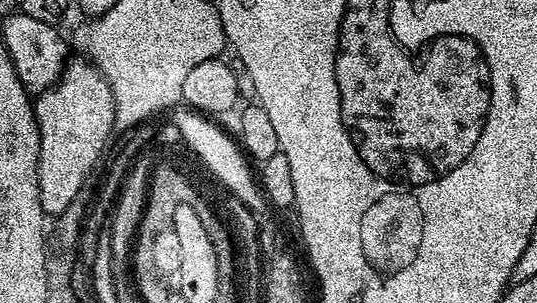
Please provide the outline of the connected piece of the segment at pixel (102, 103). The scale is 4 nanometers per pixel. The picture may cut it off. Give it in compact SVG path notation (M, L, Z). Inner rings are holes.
M75 58L47 90L38 92L33 99L39 126L39 192L47 217L58 217L74 199L80 198L83 182L102 157L111 131L116 130L115 102L105 77L94 63Z

